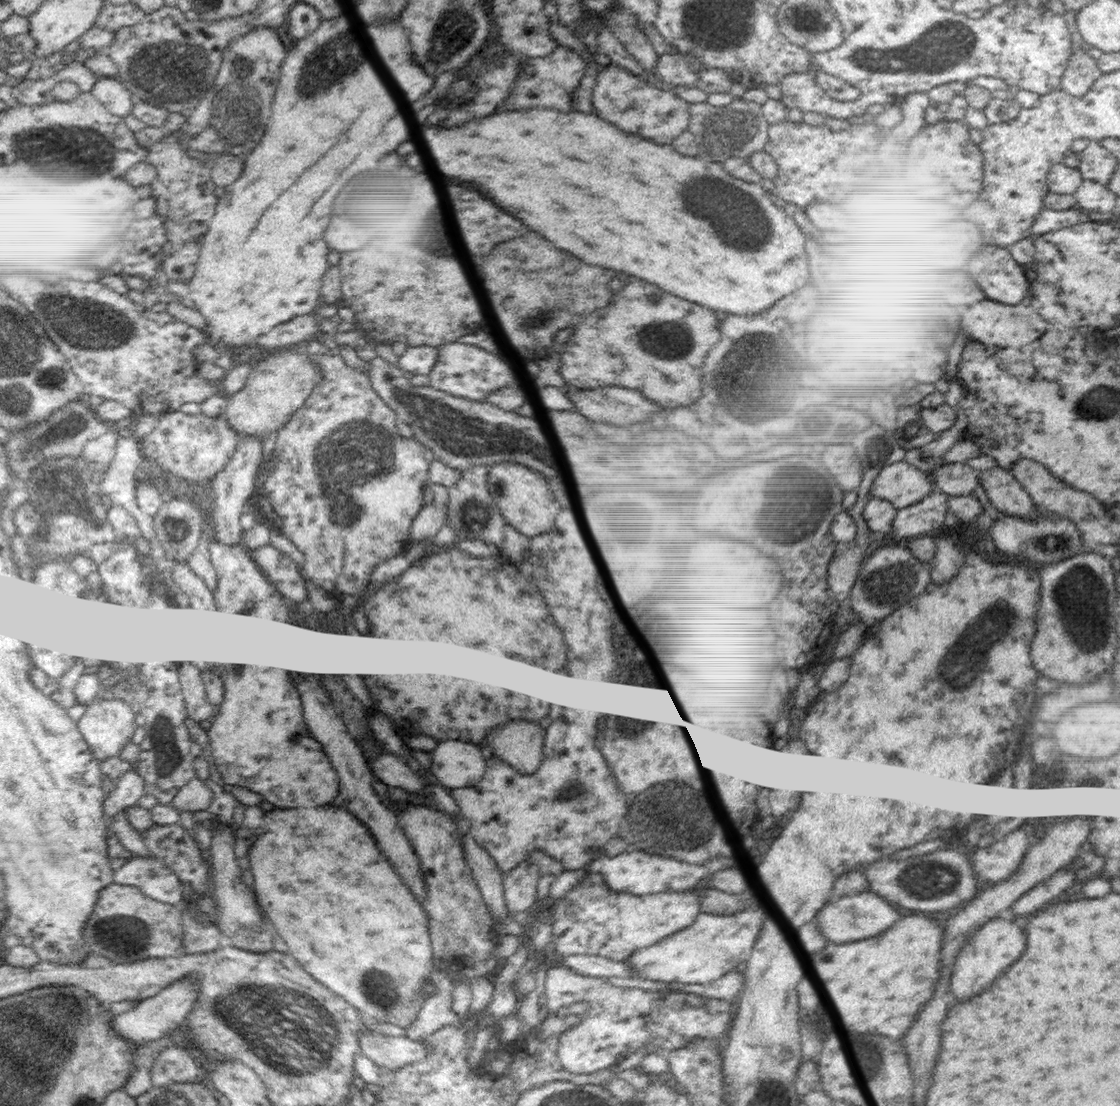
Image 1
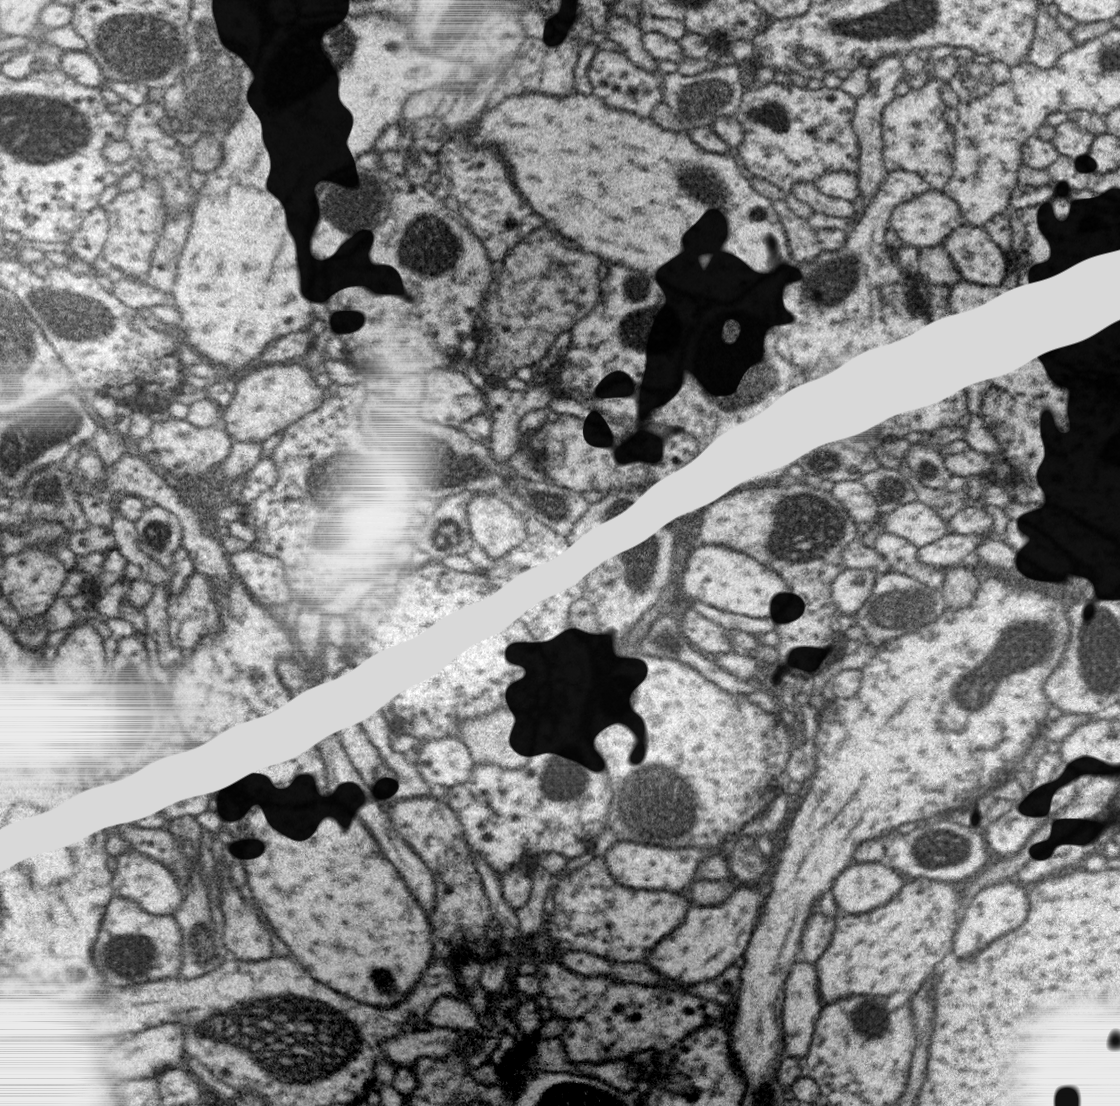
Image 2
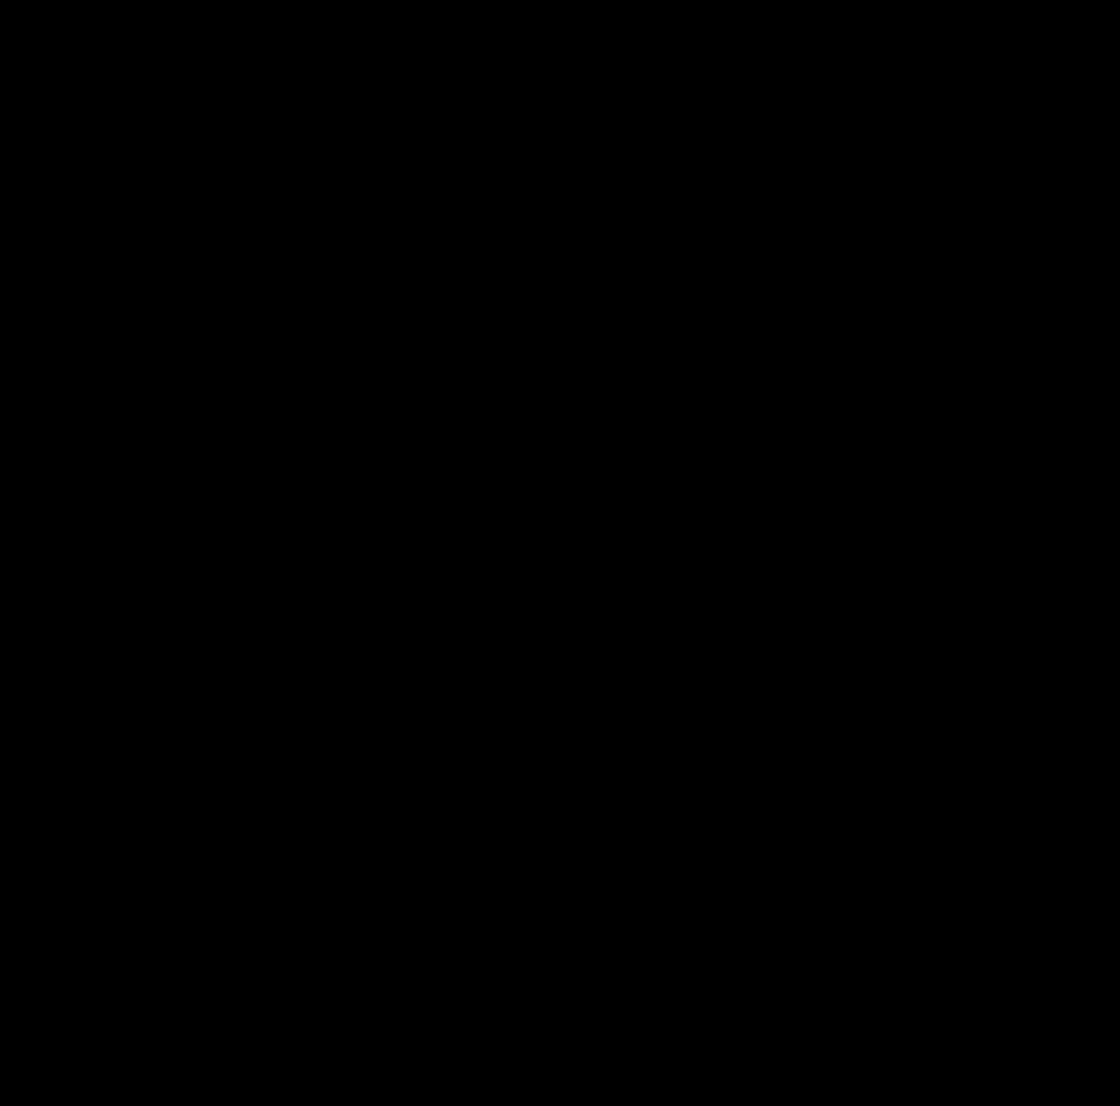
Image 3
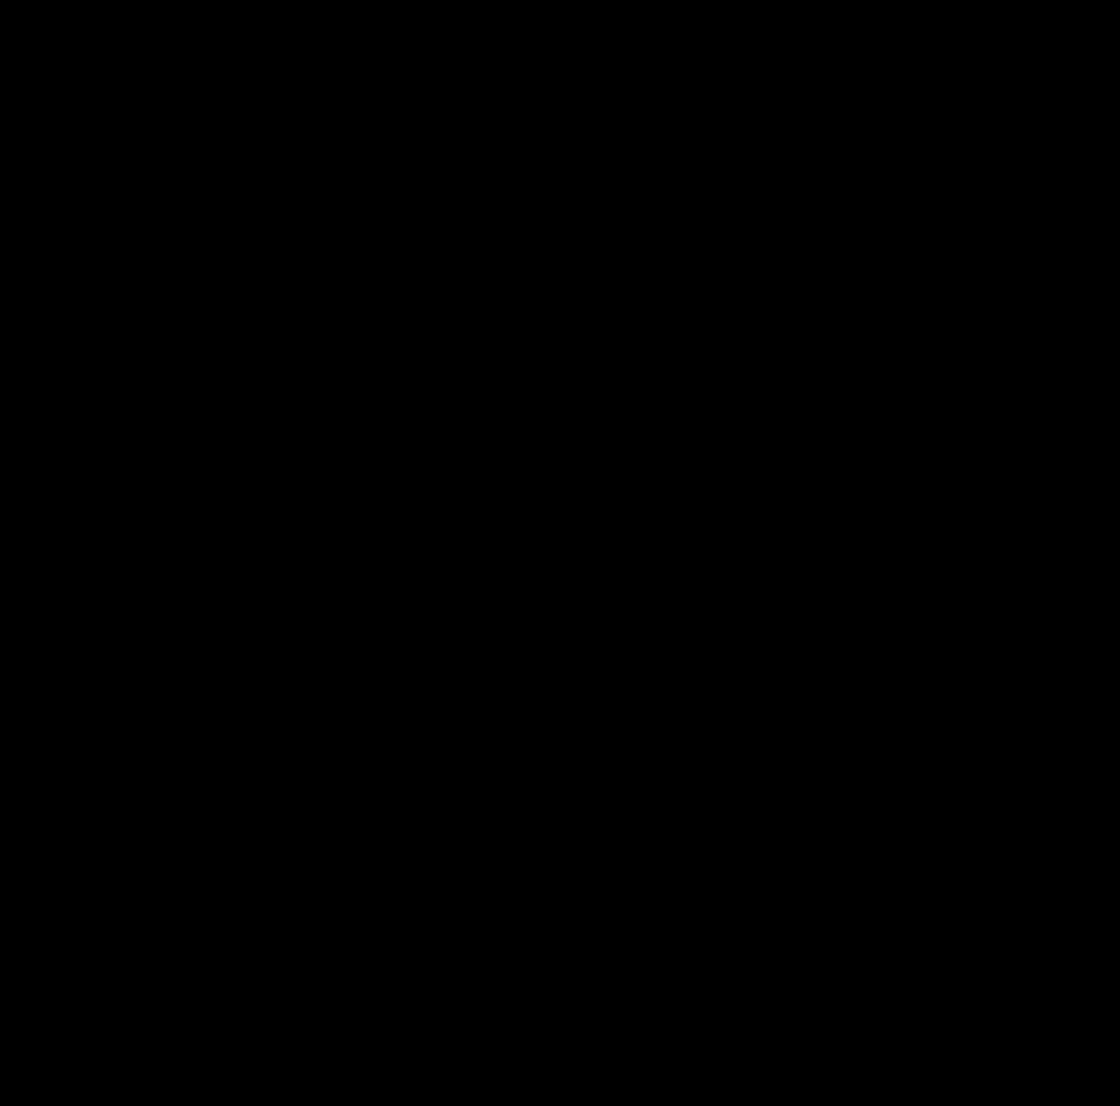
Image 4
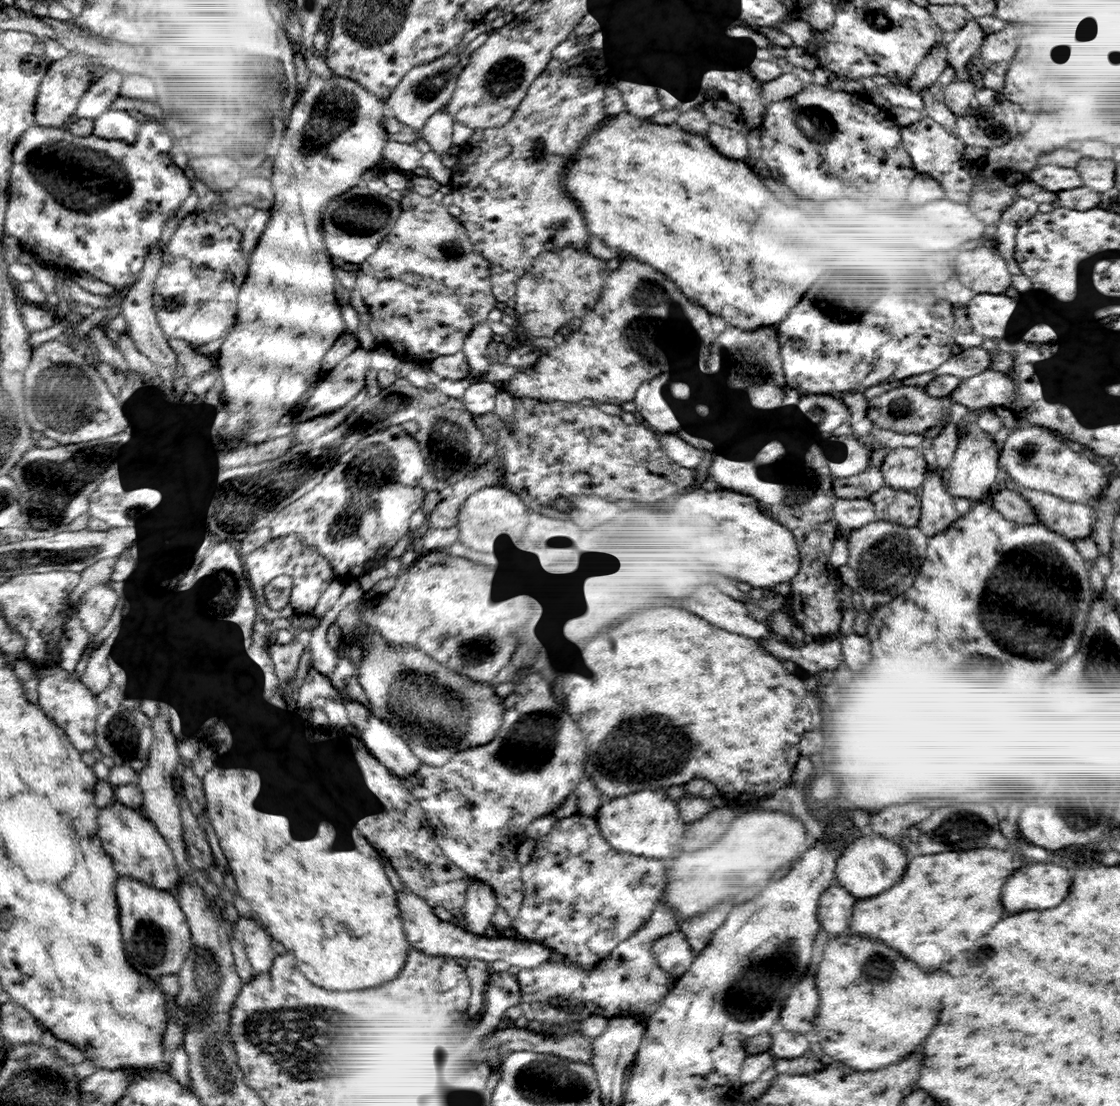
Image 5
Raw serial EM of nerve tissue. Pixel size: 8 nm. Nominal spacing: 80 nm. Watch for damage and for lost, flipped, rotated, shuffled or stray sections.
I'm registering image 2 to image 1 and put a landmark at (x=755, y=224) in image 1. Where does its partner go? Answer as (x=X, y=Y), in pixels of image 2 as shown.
(x=728, y=197)

